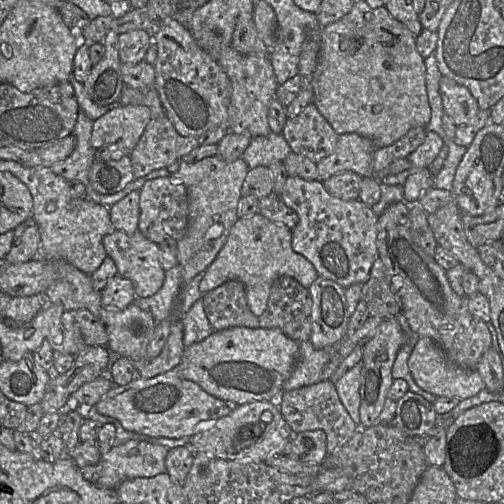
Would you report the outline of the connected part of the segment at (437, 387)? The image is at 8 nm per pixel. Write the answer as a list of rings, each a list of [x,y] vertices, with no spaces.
[[[416,337],[408,359],[408,366],[416,384],[437,397],[455,397],[460,400],[477,395],[485,388],[476,369],[467,369],[452,363],[442,349],[430,338]]]

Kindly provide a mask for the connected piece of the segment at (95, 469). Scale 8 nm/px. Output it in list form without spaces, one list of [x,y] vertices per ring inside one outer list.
[[[129,440],[121,445],[112,447],[108,452],[101,453],[97,464],[87,465],[81,469],[85,480],[100,488],[115,489],[116,486],[128,479],[140,477],[153,477],[161,473],[166,473],[165,458],[169,449],[159,444],[151,444],[143,440]]]

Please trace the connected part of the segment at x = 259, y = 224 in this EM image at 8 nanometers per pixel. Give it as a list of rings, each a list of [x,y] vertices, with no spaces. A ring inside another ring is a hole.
[[[260,213],[238,218],[215,260],[205,270],[199,284],[201,294],[206,294],[229,280],[239,280],[246,288],[247,304],[255,316],[261,316],[268,304],[273,282],[282,276],[294,278],[309,289],[319,277],[315,267],[292,248],[292,230],[275,223]]]

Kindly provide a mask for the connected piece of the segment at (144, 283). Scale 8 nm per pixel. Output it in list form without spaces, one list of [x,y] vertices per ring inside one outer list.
[[[114,230],[105,235],[102,242],[107,256],[114,261],[118,274],[132,281],[137,298],[151,297],[162,288],[166,271],[160,263],[158,244],[147,239],[139,231],[133,235],[127,235],[120,230]]]

